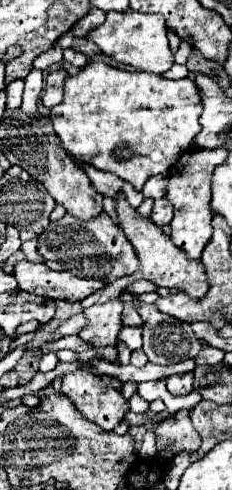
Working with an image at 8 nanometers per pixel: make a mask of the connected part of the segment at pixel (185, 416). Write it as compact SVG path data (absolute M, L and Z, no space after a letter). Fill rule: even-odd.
M179 410L175 420L167 420L167 422L161 422L157 428L157 446L163 446L167 442L173 444L173 450L175 454L179 450L197 450L199 444L201 444L201 438L197 434L197 430L193 428L191 424L191 418L189 418L189 412L187 410Z

